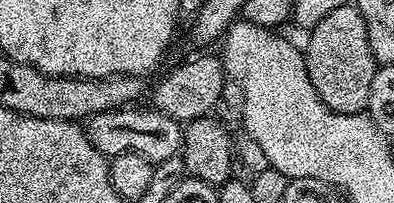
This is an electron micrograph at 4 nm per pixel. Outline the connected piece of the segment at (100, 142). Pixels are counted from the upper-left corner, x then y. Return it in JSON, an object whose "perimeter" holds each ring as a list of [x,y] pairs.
{"perimeter":[[[136,108],[103,110],[87,119],[88,138],[98,148],[100,154],[110,160],[126,152],[138,152],[140,156],[146,156],[155,164],[175,158],[181,153],[184,144],[184,131],[181,123],[155,108],[132,109]]]}

